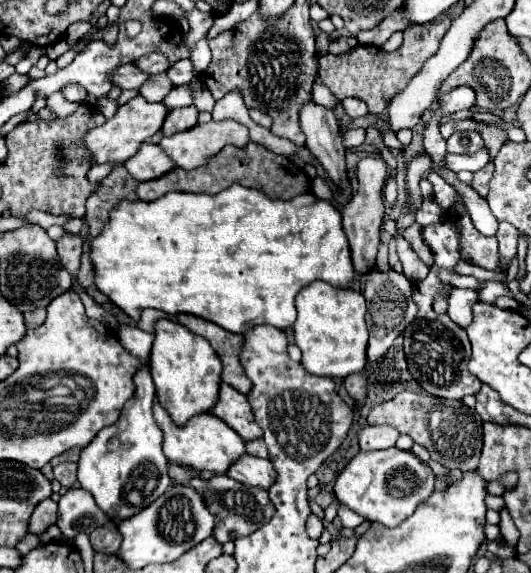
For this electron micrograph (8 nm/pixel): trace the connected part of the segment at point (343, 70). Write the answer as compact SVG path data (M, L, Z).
M444 16L442 20L436 20L426 26L416 26L416 28L406 28L404 30L404 44L396 52L384 52L382 48L376 46L356 46L352 52L344 54L324 54L320 58L320 68L318 68L318 82L324 84L338 100L344 98L360 98L368 104L370 114L380 114L392 96L400 90L406 88L408 80L420 70L420 66L436 54L436 48L442 40L442 36L448 32L452 24L450 16Z

